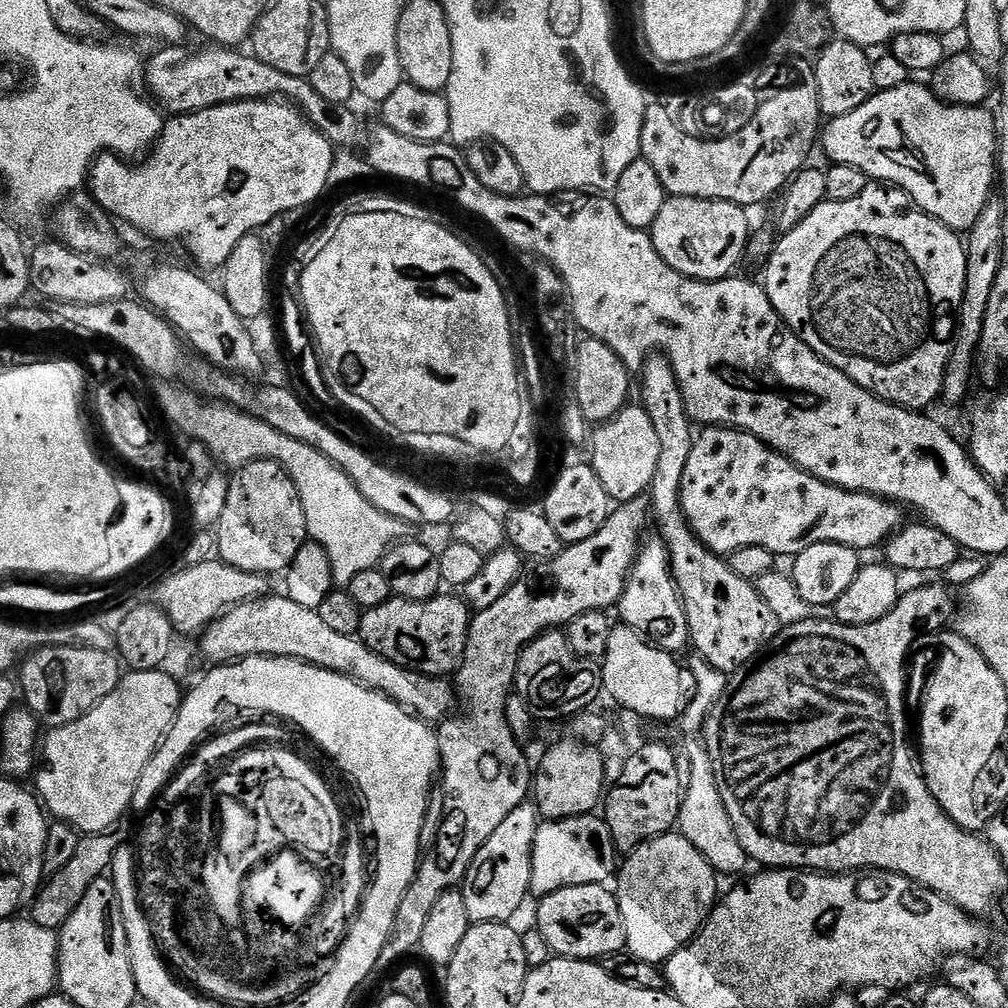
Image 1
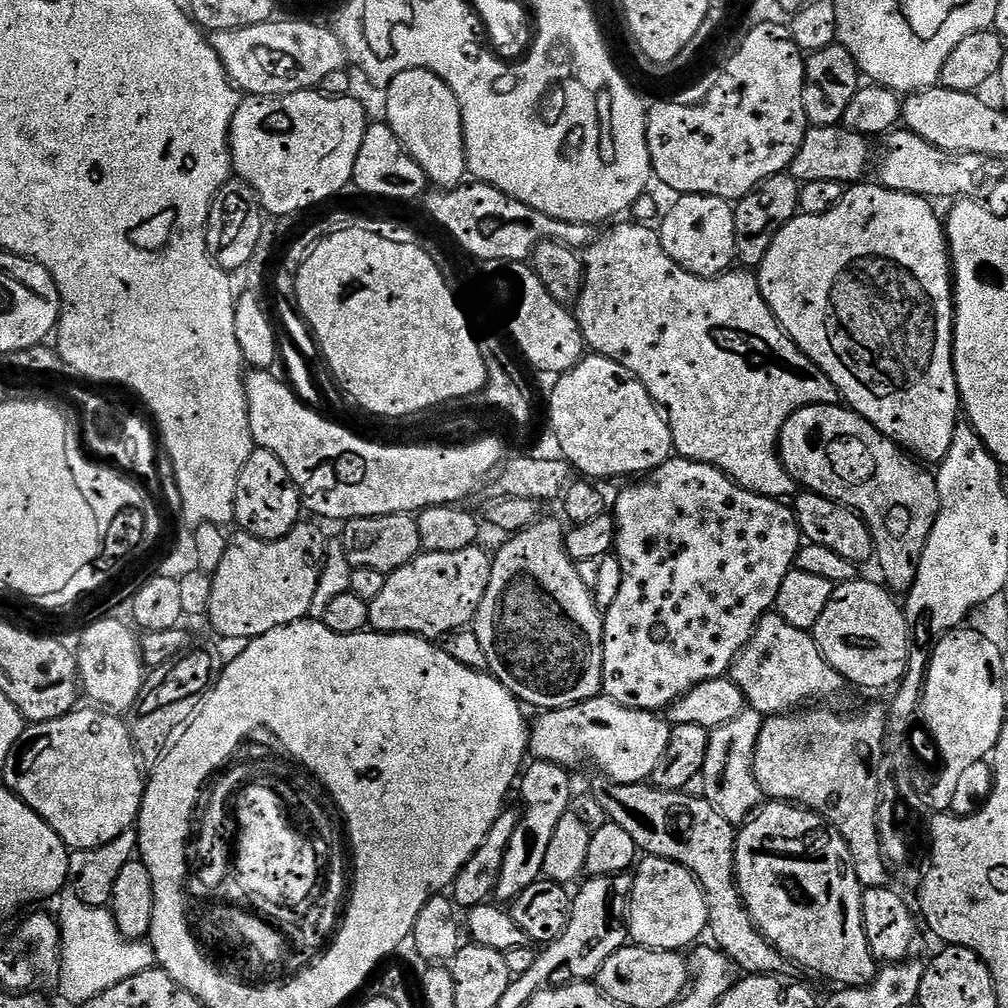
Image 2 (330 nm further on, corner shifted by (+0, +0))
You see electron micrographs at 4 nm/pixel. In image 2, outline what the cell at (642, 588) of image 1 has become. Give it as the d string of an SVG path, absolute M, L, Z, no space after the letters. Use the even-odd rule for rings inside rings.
M670 458L662 467L655 468L647 478L629 484L632 485L617 494L616 512L614 511L616 521L614 555L622 566L622 590L618 590L618 598L614 598L614 606L610 606L603 613L604 687L602 692L603 695L627 708L659 713L667 709L669 704L686 695L687 692L694 690L702 682L718 680L731 673L736 655L743 650L746 642L750 642L758 622L775 609L782 578L786 578L786 574L793 571L796 555L802 547L802 537L795 511L789 505L788 508L784 505L787 503L771 496L763 496L746 490L712 464L703 464L697 460Z

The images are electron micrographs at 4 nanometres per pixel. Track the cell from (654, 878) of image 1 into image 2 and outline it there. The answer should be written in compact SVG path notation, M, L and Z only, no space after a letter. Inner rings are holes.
M645 855L635 865L632 876L632 899L628 905L631 943L641 948L680 952L684 948L691 949L697 943L695 940L707 932L708 903L698 881L673 860Z

